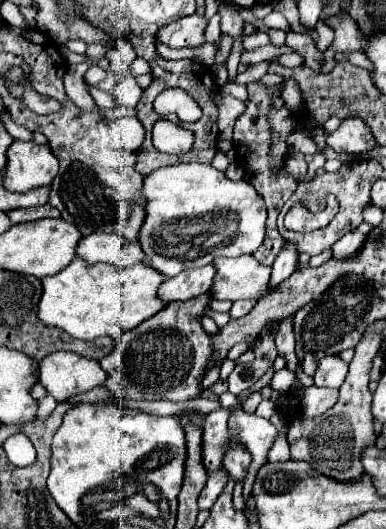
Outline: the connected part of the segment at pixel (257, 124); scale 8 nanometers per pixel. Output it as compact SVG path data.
M260 80L250 82L246 88L248 88L248 100L250 100L250 102L248 102L248 106L246 106L246 112L242 114L242 118L238 118L238 122L236 122L236 126L234 126L234 144L236 144L236 150L238 150L236 162L238 162L238 166L244 168L244 172L246 172L246 176L244 176L246 182L250 182L250 184L256 188L256 192L264 198L266 208L268 208L266 238L264 238L262 246L260 246L252 256L254 256L260 264L272 266L272 264L274 264L274 258L278 256L278 252L280 252L282 246L278 246L278 250L274 250L274 254L270 254L270 244L266 244L266 242L276 242L276 244L278 244L278 242L284 242L284 238L280 236L280 232L278 232L278 228L276 228L276 218L278 218L278 214L280 214L284 202L286 202L286 200L292 196L292 192L296 190L298 182L296 182L296 180L288 180L290 176L286 174L284 166L278 168L278 176L272 174L272 166L270 166L272 134L270 134L270 124L268 124L268 112L270 112L270 108L272 108L272 94L278 94L278 96L280 96L280 88L278 88L278 86L266 86L266 84L262 84Z

